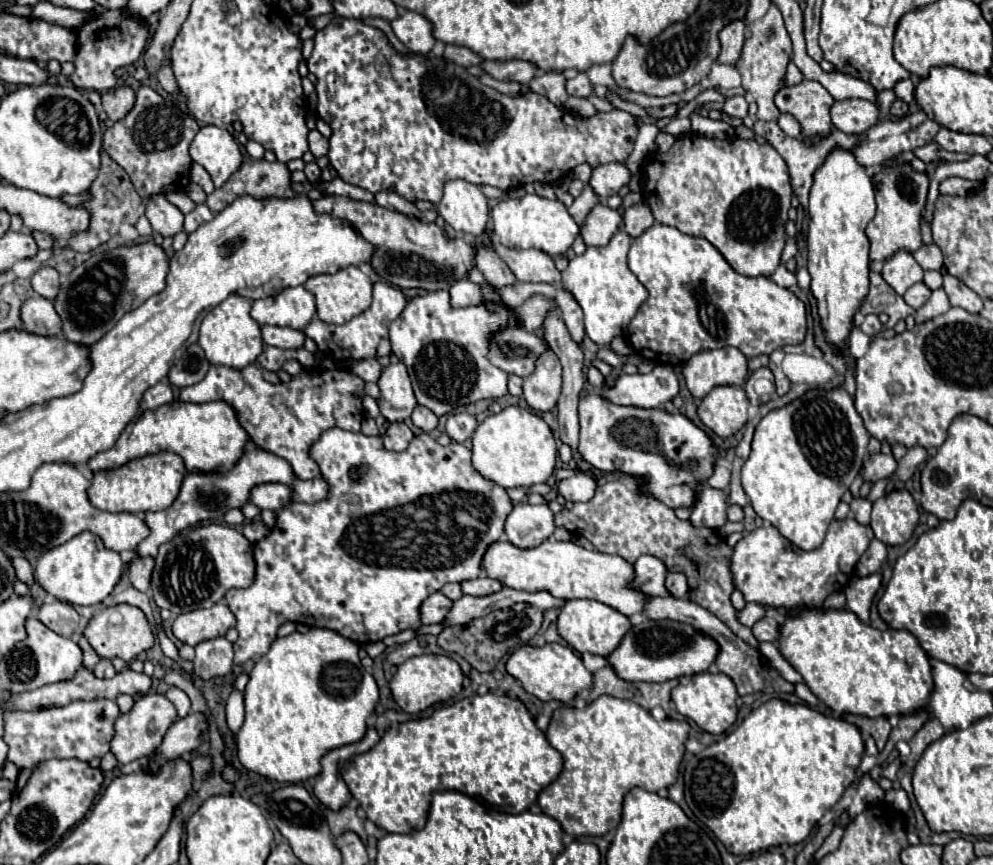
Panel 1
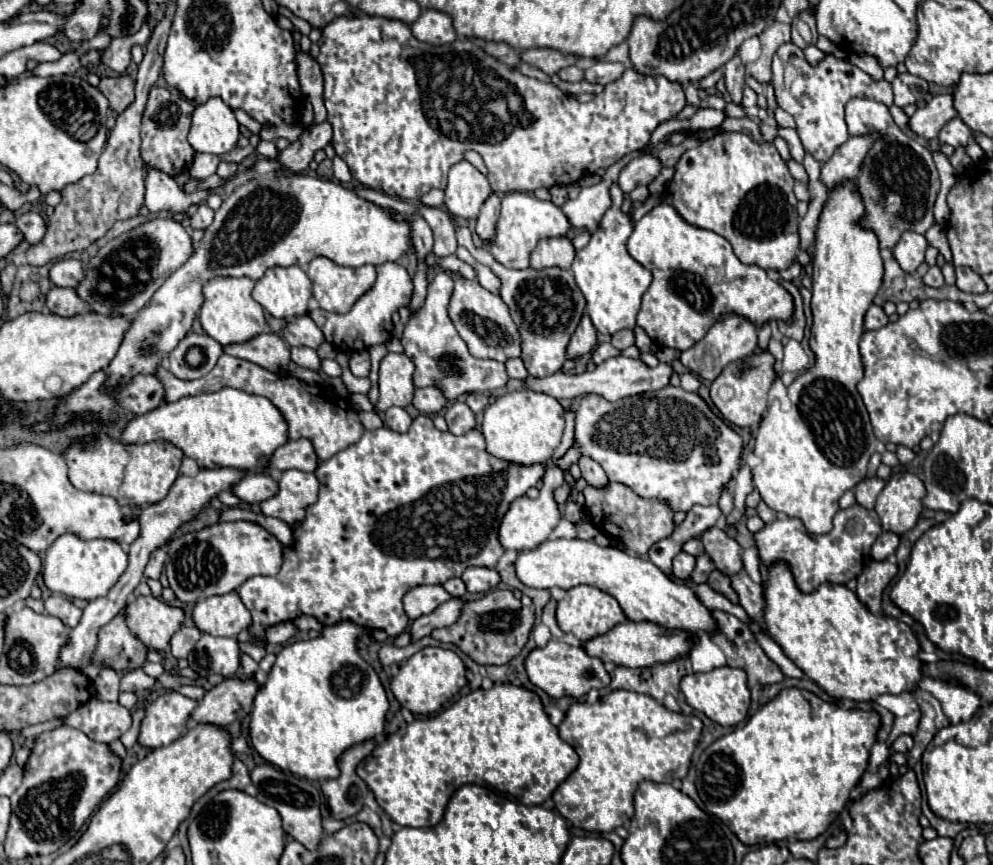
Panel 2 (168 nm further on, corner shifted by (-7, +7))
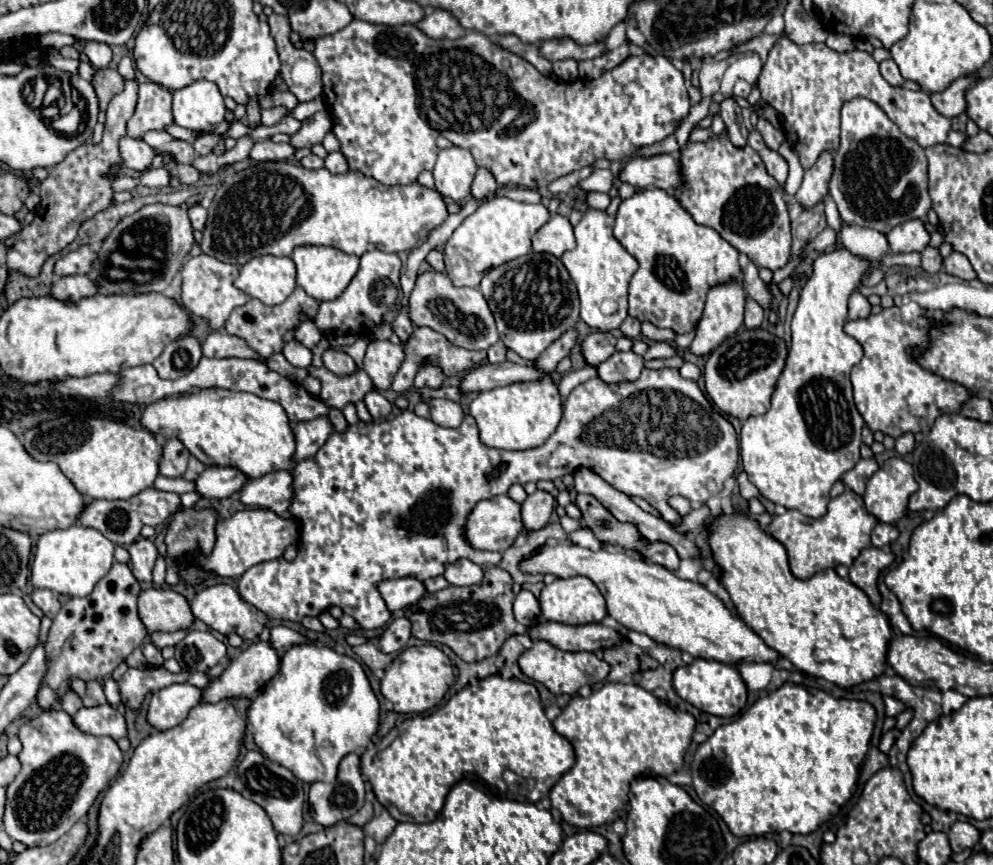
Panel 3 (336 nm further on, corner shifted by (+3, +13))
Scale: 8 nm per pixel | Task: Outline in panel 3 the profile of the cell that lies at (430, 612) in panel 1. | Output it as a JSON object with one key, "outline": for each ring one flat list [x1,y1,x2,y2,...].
{"outline":[[402,577,402,579,386,579,378,583,378,593,384,599,390,613,402,611,408,605,416,603,420,597,424,597,426,589,420,581,414,577]]}

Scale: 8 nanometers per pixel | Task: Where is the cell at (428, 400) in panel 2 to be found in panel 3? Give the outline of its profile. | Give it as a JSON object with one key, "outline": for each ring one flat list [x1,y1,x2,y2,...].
{"outline":[[428,365,424,369,418,371,414,387,422,389,422,387,440,387,444,383,444,373,438,365]]}

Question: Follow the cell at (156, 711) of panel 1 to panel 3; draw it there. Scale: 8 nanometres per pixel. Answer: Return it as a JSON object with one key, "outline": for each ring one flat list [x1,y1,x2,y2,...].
{"outline":[[190,683,168,685,156,691,148,707,148,723,158,731,172,729,180,725,192,707,202,701,202,691]]}

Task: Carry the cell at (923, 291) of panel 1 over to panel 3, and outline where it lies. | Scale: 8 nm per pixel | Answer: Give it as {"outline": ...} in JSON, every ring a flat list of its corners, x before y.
{"outline":[[928,245,928,247,922,251,922,269,928,271,928,273,938,273,938,271,942,269,940,251,934,249,932,245]]}

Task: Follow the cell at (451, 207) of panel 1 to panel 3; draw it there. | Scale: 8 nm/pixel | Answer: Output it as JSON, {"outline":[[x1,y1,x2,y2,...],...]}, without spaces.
{"outline":[[448,147,438,153,434,165,434,179,436,189,452,201,462,201,470,193,472,179,476,175,476,163,468,149,462,147]]}

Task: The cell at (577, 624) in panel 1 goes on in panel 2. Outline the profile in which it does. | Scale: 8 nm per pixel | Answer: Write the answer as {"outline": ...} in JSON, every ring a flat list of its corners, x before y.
{"outline":[[582,585,582,587,574,587,574,589,566,591,566,597,562,601,558,601,556,619,558,619,558,625,564,633,572,633,580,641,590,641,598,635,608,633,614,625,624,623,626,615,624,615,622,607,618,605,618,601,612,595,600,591,592,585]]}

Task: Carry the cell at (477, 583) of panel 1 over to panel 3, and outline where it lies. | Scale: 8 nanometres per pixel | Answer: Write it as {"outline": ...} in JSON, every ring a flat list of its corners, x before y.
{"outline":[[460,559,454,561,446,571,444,571,444,579,450,585,476,585,482,581,482,567,468,561,468,559]]}

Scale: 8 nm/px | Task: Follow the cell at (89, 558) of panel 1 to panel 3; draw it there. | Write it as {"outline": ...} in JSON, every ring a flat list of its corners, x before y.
{"outline":[[72,525,68,529,56,529,40,535,36,543,32,563,32,585,36,589,50,589,68,597,86,597,92,593,96,583,108,573,114,563,114,545,96,529]]}

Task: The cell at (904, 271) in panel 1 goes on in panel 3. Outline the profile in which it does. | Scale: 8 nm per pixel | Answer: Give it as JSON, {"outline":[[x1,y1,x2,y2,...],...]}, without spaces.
{"outline":[[912,219,902,225,896,225,888,233,888,243,890,243,892,253,922,251,930,243,930,233,926,231,926,227,920,219]]}

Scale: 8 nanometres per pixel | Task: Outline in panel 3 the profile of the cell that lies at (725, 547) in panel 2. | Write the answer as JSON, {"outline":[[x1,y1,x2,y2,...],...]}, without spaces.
{"outline":[[642,369,640,377,636,381,622,381,622,383,604,383,600,377,594,377,582,385,578,385,566,399,566,405,564,405,564,417,556,429,556,433,540,447,534,447,534,449,526,449,526,451,502,451,502,449,490,449,486,447,480,437,478,437,478,427,476,427,476,421,466,415,462,425,456,427,456,429,444,429,436,423,432,423,430,419,424,419,424,417,418,417,414,411,406,409,402,413,398,413,392,421,382,421,382,423,356,423,352,427,348,427,346,431,342,433,332,433,330,439,318,449,318,453,312,457,312,459,304,459,298,465,294,465,292,469,292,477,294,477,294,483,292,483,292,503,290,503,290,513,300,519,302,523,302,529,300,529,300,543,298,543,298,557,294,561,286,561,286,559,274,559,274,561,266,561,266,563,260,563,260,565,254,565,252,569,248,569,240,581,238,581,238,593,244,597,244,601,248,601,250,605,254,605,256,609,260,609,262,613,266,613,270,619,278,619,278,621,294,621,294,623,300,623,302,617,306,615,318,615,320,611,326,611,328,607,336,605,340,607,346,615,354,617,356,623,362,627,362,629,380,629,388,623,390,619,390,611,386,611,386,605,384,603,374,603,374,587,376,583,384,581,384,579,398,579,398,577,414,577,418,581,424,581,424,579,430,579,430,577,438,577,444,573,444,569,454,563,456,559,470,559,474,561,476,565,498,565,502,561,502,553,491,552,491,551,476,551,468,545,468,541,464,539,464,531,462,527,454,527,454,521,456,523,464,523,466,515,474,509,474,505,482,499,490,499,494,495,502,495,508,491,510,485,514,483,528,483,528,481,540,481,540,479,558,479,566,473,574,473,578,467,586,467,586,469,592,469,594,473,598,473,606,483,610,483,614,489,626,493,626,495,638,495,642,497,644,501,648,501,654,509,658,509,662,513,662,519,668,521,668,523,678,523,680,521,680,515,668,507,666,499,670,495,682,495,690,501,708,501,708,497,712,495,718,495,722,489,724,489,724,481,730,479,738,467,738,459,740,459,740,451,738,451,738,435,732,427,732,423,728,419,724,419,720,413,716,415,716,409,710,405,710,401,706,399,706,395,700,391,698,383,696,381,690,381,690,379,684,379,680,375,678,369]]}

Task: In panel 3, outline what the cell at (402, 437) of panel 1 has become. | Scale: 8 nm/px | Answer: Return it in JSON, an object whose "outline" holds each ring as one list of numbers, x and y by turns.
{"outline":[[378,391,366,393,364,405,366,405,368,413,370,413,374,419,384,419,384,417,388,417,390,411,392,411,392,403,390,403,386,397,382,397]]}

